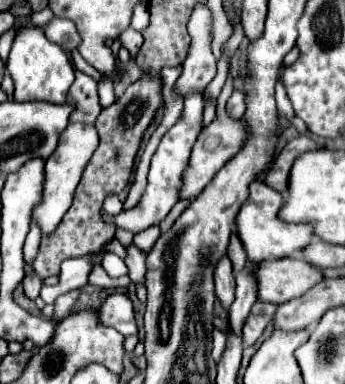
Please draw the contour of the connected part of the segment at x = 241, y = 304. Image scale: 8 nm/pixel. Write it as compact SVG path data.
M242 270L236 274L236 298L228 310L228 324L234 336L242 336L244 322L254 302L256 302L256 286L252 286L252 278L248 278L248 270Z

